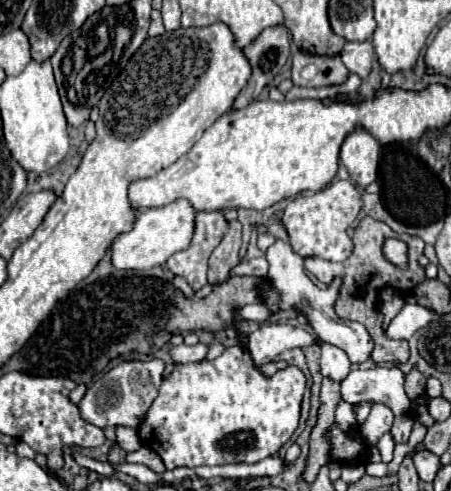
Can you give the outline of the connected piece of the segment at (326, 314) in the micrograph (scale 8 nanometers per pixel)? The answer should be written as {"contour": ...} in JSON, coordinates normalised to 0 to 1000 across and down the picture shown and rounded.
{"contour":[[[610,489],[605,501],[596,501],[592,509],[592,534],[596,534],[596,558],[592,566],[619,587],[623,595],[623,631],[654,631],[663,627],[685,660],[698,668],[698,680],[725,697],[738,701],[747,709],[756,709],[769,725],[778,741],[805,741],[823,729],[827,717],[827,688],[818,684],[814,668],[796,656],[778,656],[778,652],[761,652],[738,635],[738,615],[747,607],[747,587],[756,570],[743,570],[725,591],[707,591],[681,562],[676,562],[676,546],[672,546],[672,525],[663,517],[650,513],[650,505],[627,493],[627,489]]]}

